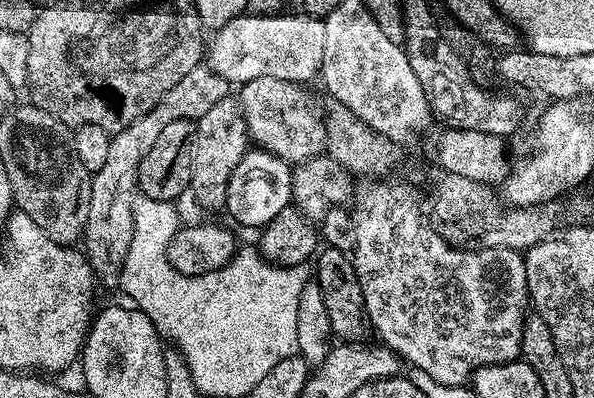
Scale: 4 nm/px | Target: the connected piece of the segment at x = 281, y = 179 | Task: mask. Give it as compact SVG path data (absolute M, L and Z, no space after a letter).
M248 150L244 158L240 158L240 166L232 170L224 212L246 228L261 230L268 222L272 222L272 218L276 218L276 214L280 214L280 210L291 207L291 194L291 165L271 152Z

